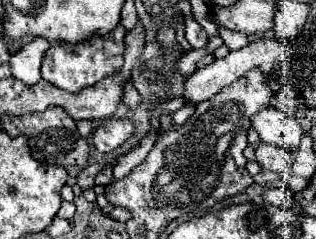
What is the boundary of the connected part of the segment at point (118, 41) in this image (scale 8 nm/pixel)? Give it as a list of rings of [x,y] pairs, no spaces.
[[[118,24],[112,32],[108,34],[94,34],[90,36],[90,40],[86,42],[76,42],[76,44],[68,44],[68,42],[56,42],[52,44],[46,54],[42,56],[42,78],[54,86],[58,86],[60,90],[66,92],[80,92],[86,86],[94,86],[96,82],[100,82],[102,78],[114,74],[120,70],[122,62],[124,62],[124,36],[126,30],[122,24]]]

